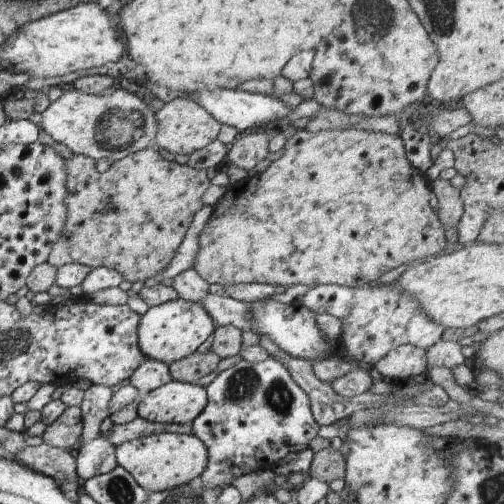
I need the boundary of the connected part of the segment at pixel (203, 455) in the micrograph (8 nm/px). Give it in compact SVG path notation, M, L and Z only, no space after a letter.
M186 433L151 434L128 440L115 447L115 456L118 465L127 470L147 493L193 484L208 464L208 451L204 443L197 436Z

